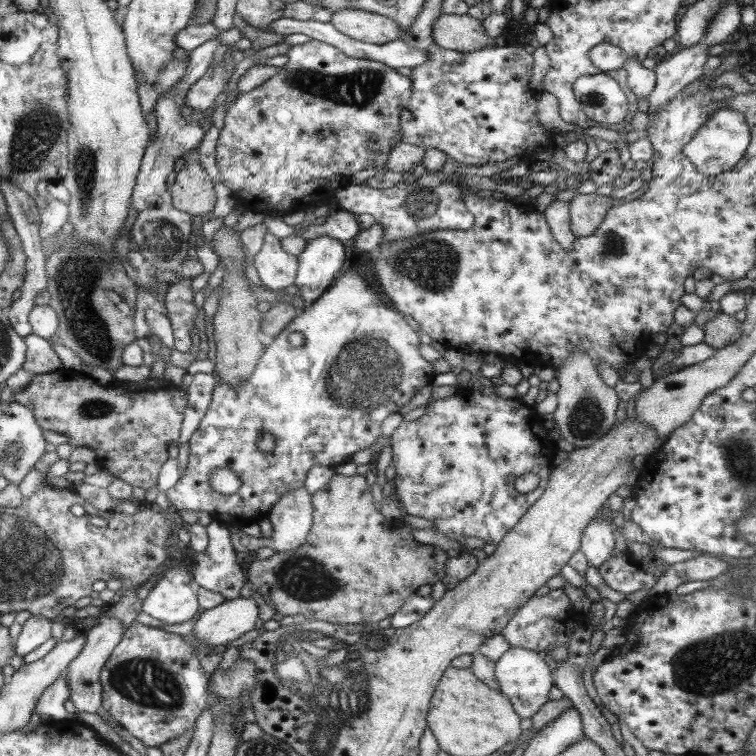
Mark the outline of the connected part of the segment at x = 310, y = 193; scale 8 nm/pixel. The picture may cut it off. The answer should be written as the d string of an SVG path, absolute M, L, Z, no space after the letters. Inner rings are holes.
M311 39L305 44L297 44L290 47L285 54L287 63L278 69L278 73L267 78L263 84L256 86L253 90L236 94L233 104L225 112L223 129L219 131L219 138L215 146L215 165L219 169L219 182L229 189L237 205L240 205L244 212L281 212L281 214L293 214L293 212L305 212L308 207L318 204L326 204L334 201L334 192L344 186L341 183L343 176L351 176L359 170L375 168L379 172L383 162L387 160L389 152L400 142L402 137L400 127L400 114L411 104L412 79L407 75L397 74L392 67L385 66L385 63L370 61L369 59L353 58L346 55L344 51L337 50L318 40ZM375 144L377 151L369 151L369 146Z

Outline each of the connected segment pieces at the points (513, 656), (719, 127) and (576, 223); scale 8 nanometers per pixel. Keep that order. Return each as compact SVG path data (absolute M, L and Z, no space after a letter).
M509 648L495 663L495 677L499 691L512 703L520 719L528 719L547 701L547 692L554 684L549 677L549 668L540 652L523 648Z
M717 110L701 128L696 136L683 149L683 154L696 166L697 172L705 177L715 177L731 171L744 157L751 142L751 132L743 115L735 110Z
M576 193L568 202L571 231L575 238L591 236L613 206L613 197Z

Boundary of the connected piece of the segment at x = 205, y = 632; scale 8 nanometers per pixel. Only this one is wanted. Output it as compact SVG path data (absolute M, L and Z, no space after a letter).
M235 598L202 611L191 634L209 647L227 646L228 642L254 630L258 609L252 598Z

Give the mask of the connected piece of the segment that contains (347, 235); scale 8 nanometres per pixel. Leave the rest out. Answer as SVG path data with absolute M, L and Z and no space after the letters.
M337 211L334 215L327 215L325 223L321 225L308 225L298 232L298 236L305 241L313 238L327 236L344 242L357 237L361 226L351 212Z

